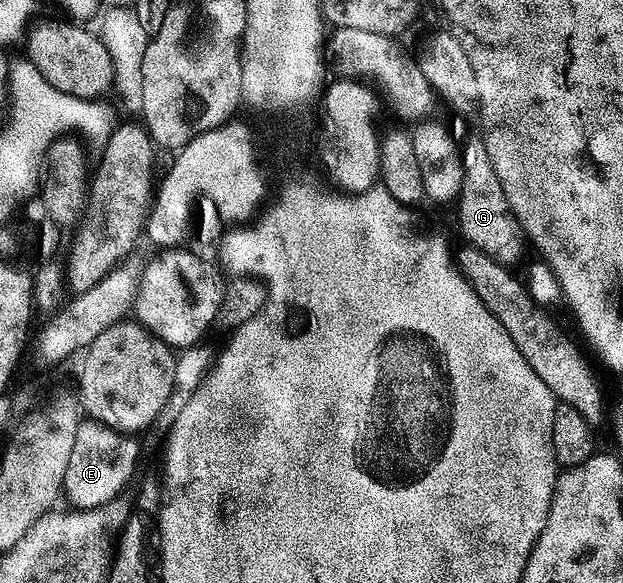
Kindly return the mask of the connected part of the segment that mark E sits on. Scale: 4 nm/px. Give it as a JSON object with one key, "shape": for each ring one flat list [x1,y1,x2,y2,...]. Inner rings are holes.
{"shape":[[90,417,77,425,77,438,73,440,73,454,65,469,63,495,75,509,93,509,113,501,124,494,127,482,135,475,135,466,139,463,141,443,130,434,115,431]]}

